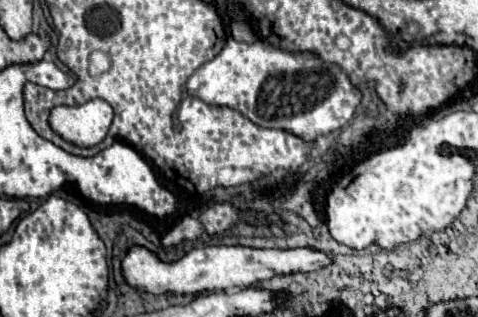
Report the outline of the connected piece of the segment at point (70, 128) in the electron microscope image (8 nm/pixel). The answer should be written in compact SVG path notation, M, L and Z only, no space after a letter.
M102 99L72 107L58 105L50 111L48 121L64 141L78 147L96 147L110 129L112 107Z

